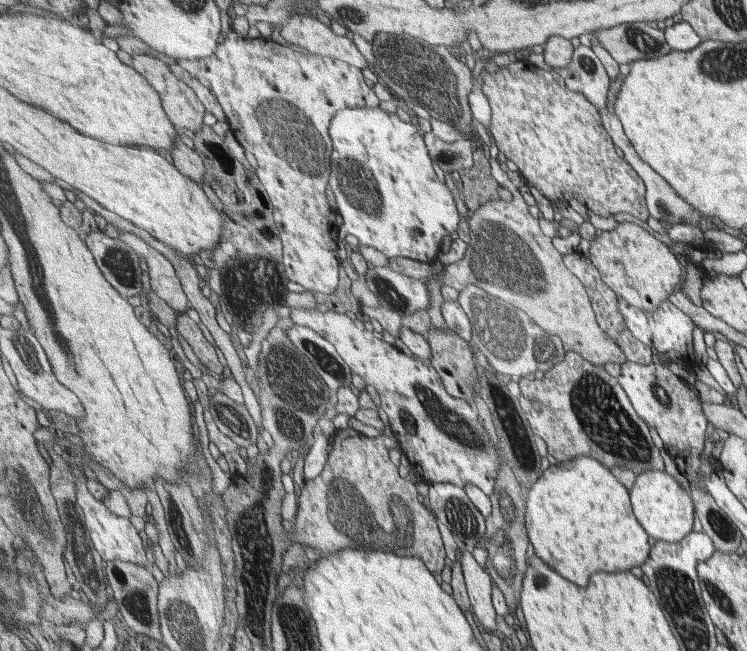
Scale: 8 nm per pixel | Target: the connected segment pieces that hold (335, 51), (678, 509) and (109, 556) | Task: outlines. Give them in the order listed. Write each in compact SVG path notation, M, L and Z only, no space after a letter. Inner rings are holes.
M299 13L290 17L281 30L281 36L297 48L323 57L345 60L358 68L369 68L366 56L352 38L336 34L312 13Z
M648 469L637 476L631 490L633 507L640 522L658 541L680 542L692 531L695 504L688 492L666 471Z
M72 466L72 474L76 478L76 488L78 488L78 504L86 512L87 530L94 541L96 548L102 553L105 560L122 559L126 562L134 562L138 565L144 565L151 568L148 559L148 550L144 546L144 540L140 536L140 530L132 524L130 517L119 516L104 505L102 500L94 497L94 493L88 490L88 477L78 466Z

